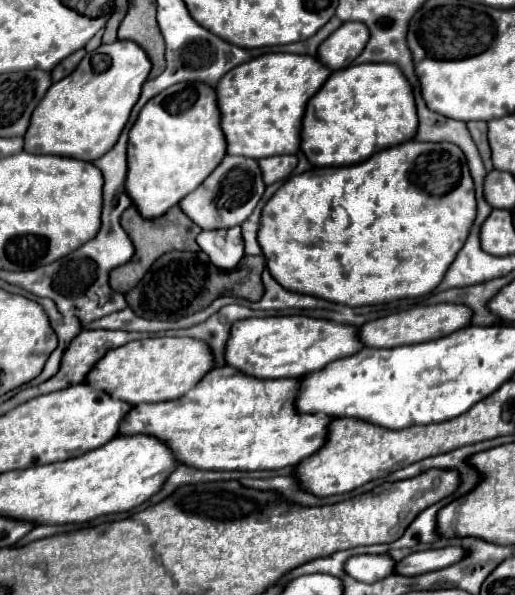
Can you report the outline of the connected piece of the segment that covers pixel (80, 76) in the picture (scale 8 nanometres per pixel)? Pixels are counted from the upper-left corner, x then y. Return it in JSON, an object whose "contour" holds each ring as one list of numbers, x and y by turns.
{"contour":[[132,40,102,44,86,54,78,68,52,84,44,100,34,110,30,128,24,136,24,150,34,154,70,156,86,162,98,160,118,142,142,86,150,74,146,52]]}

